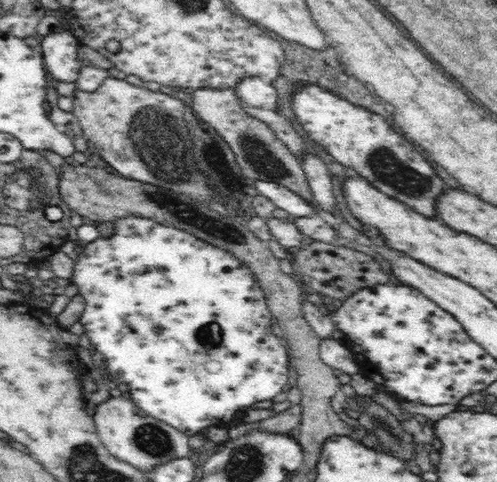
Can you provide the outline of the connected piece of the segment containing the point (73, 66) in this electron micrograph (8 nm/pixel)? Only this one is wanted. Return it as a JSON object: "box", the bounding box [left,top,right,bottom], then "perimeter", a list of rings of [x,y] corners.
{"box":[38,30,84,82],"perimeter":[[[70,30],[50,32],[38,40],[38,50],[44,56],[44,66],[50,72],[50,76],[54,80],[76,82],[78,70],[84,66],[84,62],[76,60],[76,48],[80,46],[80,40]]]}

